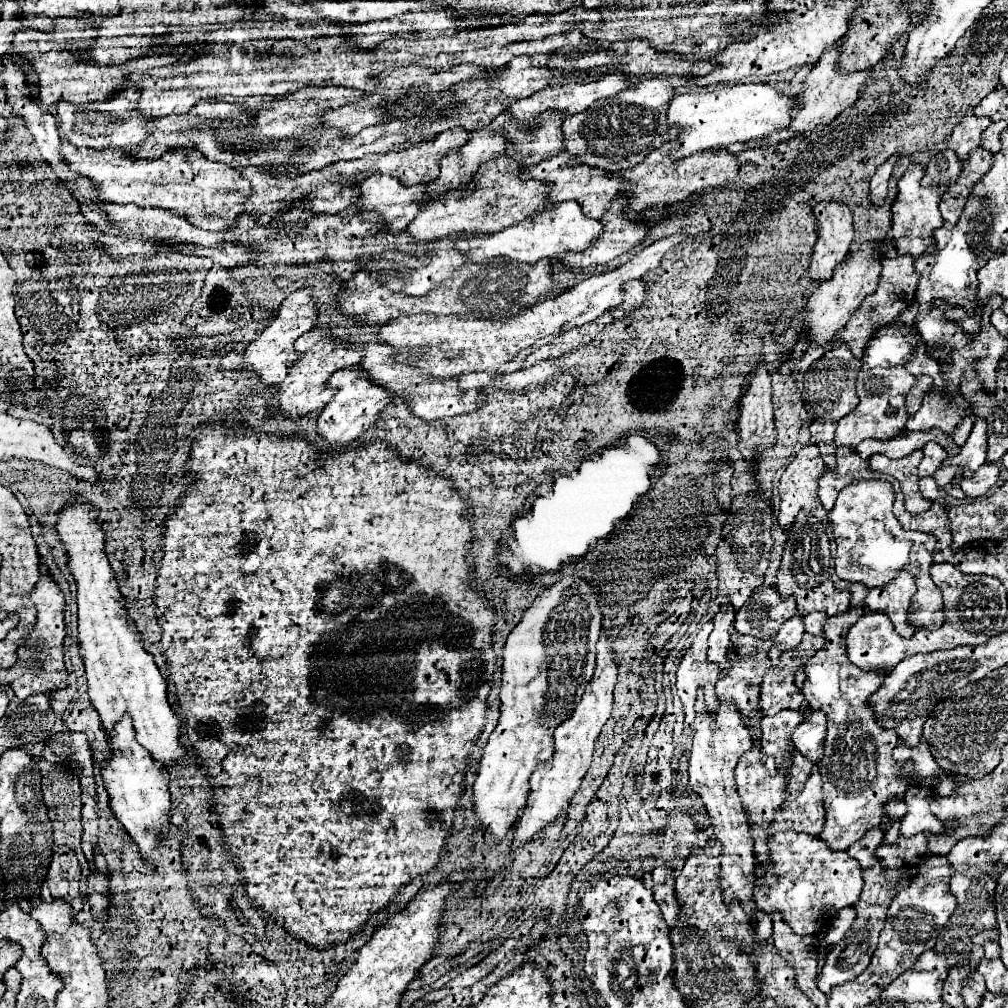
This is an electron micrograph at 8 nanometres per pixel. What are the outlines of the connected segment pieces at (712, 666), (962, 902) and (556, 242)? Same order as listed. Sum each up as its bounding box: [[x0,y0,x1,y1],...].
[[676,623,721,733],[936,869,996,969],[458,201,604,265]]

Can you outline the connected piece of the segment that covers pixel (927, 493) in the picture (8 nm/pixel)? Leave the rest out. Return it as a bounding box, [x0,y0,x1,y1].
[918,477,938,501]

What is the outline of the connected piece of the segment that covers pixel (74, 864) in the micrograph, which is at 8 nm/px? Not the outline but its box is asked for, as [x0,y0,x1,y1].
[46,845,84,913]

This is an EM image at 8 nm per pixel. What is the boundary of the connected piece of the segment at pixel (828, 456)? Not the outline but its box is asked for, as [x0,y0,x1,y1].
[810,421,836,465]

